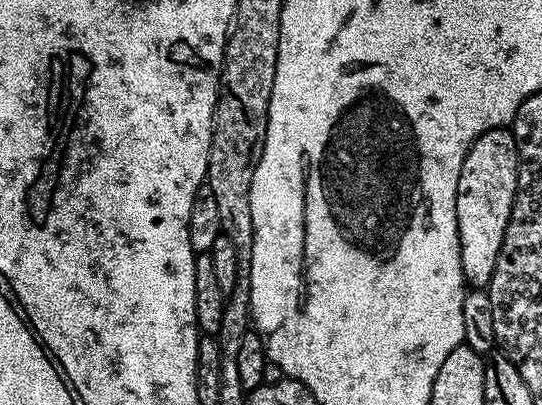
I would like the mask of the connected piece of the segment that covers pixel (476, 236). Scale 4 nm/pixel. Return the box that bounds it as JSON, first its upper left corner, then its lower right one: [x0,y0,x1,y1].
[457,128,517,288]

